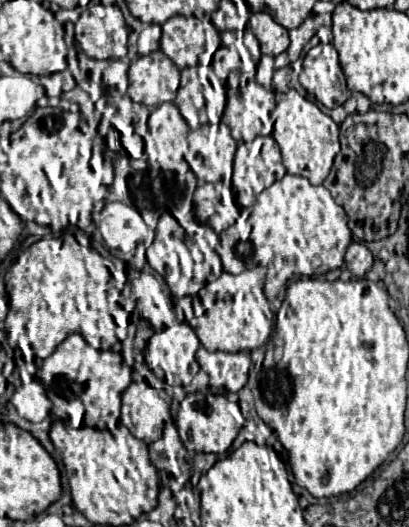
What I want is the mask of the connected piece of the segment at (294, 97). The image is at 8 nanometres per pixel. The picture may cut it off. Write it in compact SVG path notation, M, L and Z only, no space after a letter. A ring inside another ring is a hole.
M296 90L286 92L278 100L274 114L276 114L276 122L274 122L272 136L282 150L284 168L294 176L302 176L310 180L312 184L322 184L332 168L334 156L340 152L338 124L330 116L326 116L316 104L300 96Z

